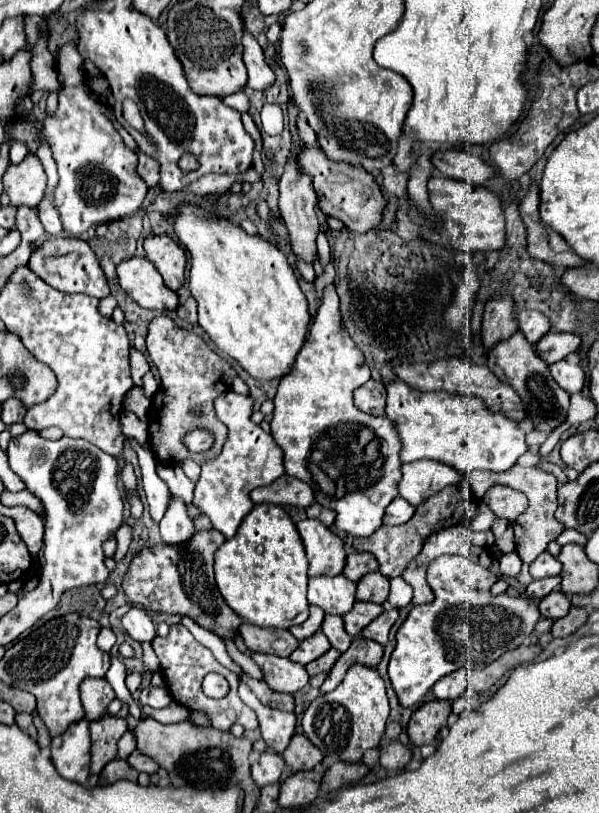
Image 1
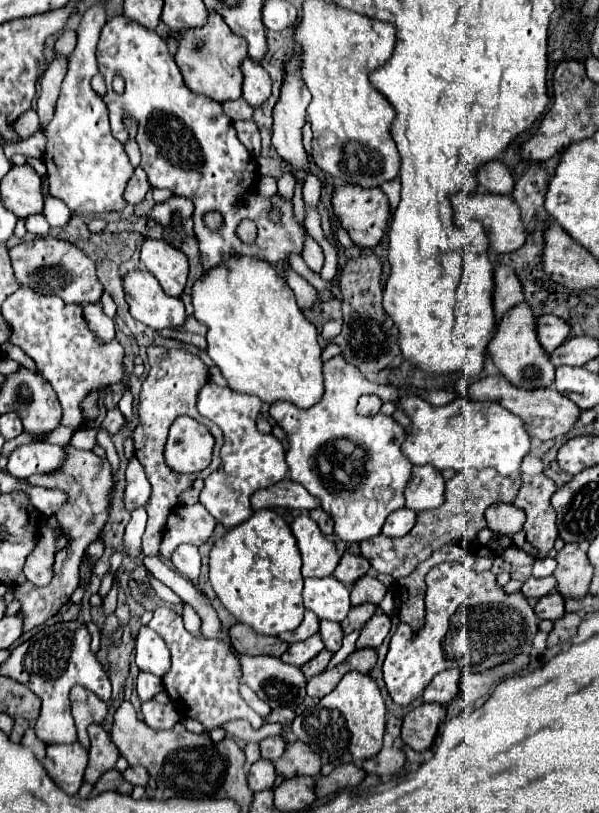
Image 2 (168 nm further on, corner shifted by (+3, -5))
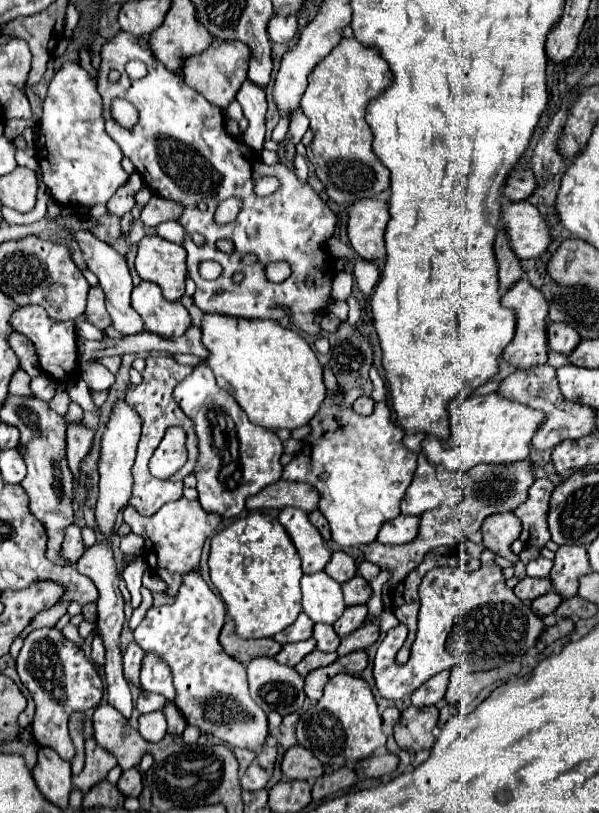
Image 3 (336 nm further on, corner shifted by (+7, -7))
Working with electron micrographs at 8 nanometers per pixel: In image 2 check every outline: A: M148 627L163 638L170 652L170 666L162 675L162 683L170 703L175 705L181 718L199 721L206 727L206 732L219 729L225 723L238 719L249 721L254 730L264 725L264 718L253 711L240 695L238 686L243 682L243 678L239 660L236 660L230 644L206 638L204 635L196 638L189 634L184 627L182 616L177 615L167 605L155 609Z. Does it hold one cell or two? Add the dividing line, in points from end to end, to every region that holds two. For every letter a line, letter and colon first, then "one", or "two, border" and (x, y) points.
A: one

